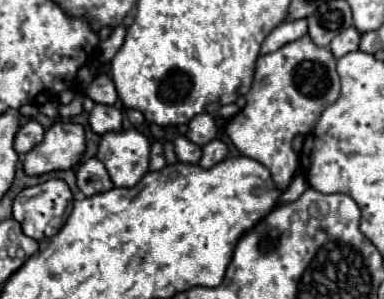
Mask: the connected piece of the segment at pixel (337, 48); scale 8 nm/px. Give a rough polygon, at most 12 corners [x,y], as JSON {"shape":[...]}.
{"shape":[[355,27],[341,31],[329,49],[339,59],[359,49]]}

